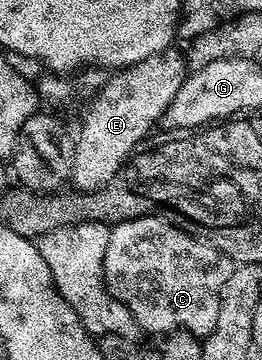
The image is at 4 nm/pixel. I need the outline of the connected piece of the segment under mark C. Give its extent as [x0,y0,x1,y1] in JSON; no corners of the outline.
[103,215,236,339]

